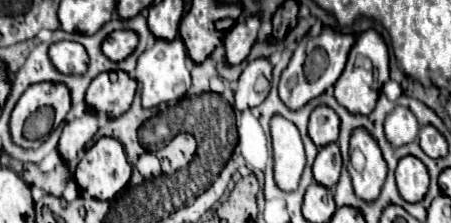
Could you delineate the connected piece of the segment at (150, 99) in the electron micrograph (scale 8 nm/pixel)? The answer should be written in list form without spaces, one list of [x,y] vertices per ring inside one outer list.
[[[177,37],[173,43],[157,39],[155,45],[141,55],[135,69],[135,81],[141,91],[141,105],[143,109],[153,109],[161,103],[179,101],[187,95],[191,89],[191,77],[189,77],[189,55],[185,51],[185,45]]]

